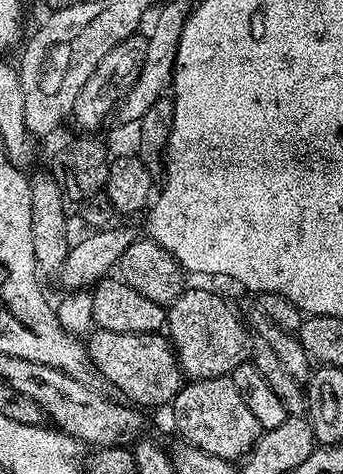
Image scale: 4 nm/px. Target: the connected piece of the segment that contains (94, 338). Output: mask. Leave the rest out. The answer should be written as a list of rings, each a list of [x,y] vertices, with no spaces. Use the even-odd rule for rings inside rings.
[[[95,328],[86,339],[85,345],[98,377],[104,378],[113,389],[120,390],[128,403],[139,408],[166,407],[174,400],[181,385],[179,359],[175,356],[175,347],[162,333],[134,334]]]

